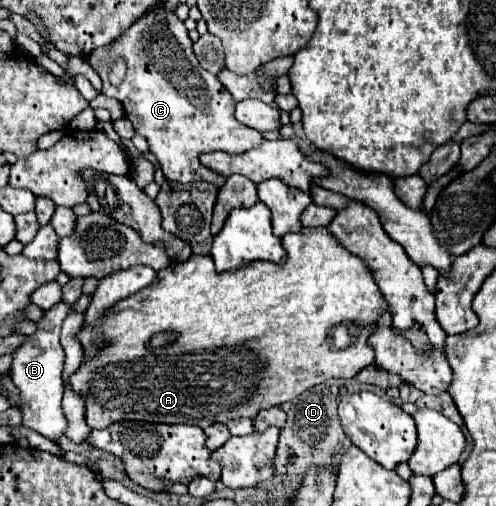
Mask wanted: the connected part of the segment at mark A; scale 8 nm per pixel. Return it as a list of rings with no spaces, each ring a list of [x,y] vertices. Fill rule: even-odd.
[[[82,170],[80,172],[82,180],[88,186],[88,206],[94,212],[106,214],[114,220],[120,220],[122,224],[132,226],[142,240],[146,242],[156,242],[162,240],[166,244],[166,252],[170,256],[172,262],[180,262],[176,266],[170,266],[162,272],[158,272],[158,280],[156,284],[144,288],[142,292],[138,292],[136,296],[130,296],[126,300],[120,300],[114,310],[110,312],[110,316],[106,316],[104,324],[102,324],[102,336],[104,336],[104,348],[100,352],[98,358],[90,360],[90,362],[82,362],[82,366],[78,368],[76,374],[70,376],[70,384],[72,388],[86,400],[86,422],[92,430],[96,428],[106,428],[108,424],[116,422],[116,420],[146,420],[146,422],[164,422],[164,424],[194,424],[200,428],[208,428],[214,422],[228,422],[234,418],[254,418],[262,408],[272,408],[272,406],[280,406],[292,398],[296,398],[298,394],[302,394],[304,390],[322,384],[328,378],[354,378],[360,370],[364,370],[366,366],[374,364],[374,348],[370,348],[368,338],[370,334],[378,328],[378,320],[384,312],[390,312],[386,298],[382,296],[376,280],[374,280],[374,272],[366,266],[364,260],[360,260],[358,256],[354,256],[352,252],[348,252],[342,244],[338,244],[338,240],[332,236],[332,232],[328,232],[328,228],[316,228],[316,230],[306,230],[302,228],[300,232],[288,232],[286,236],[282,236],[282,246],[286,250],[286,262],[284,264],[274,264],[274,262],[250,262],[246,266],[234,268],[234,270],[226,270],[226,272],[216,272],[212,256],[196,256],[190,250],[188,242],[182,242],[176,236],[170,236],[162,226],[160,226],[160,210],[156,206],[156,202],[152,198],[146,196],[146,192],[142,188],[138,188],[138,184],[134,184],[134,180],[130,176],[114,176],[114,174],[104,174],[104,172],[94,172],[94,170]]]

